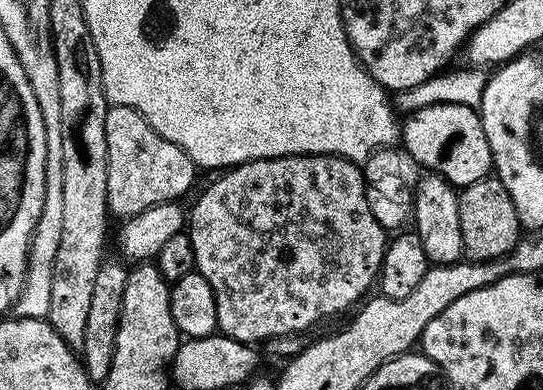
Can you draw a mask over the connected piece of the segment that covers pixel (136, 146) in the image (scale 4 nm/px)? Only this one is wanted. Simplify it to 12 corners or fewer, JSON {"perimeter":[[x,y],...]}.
{"perimeter":[[133,107],[105,115],[107,212],[179,201],[197,167]]}

